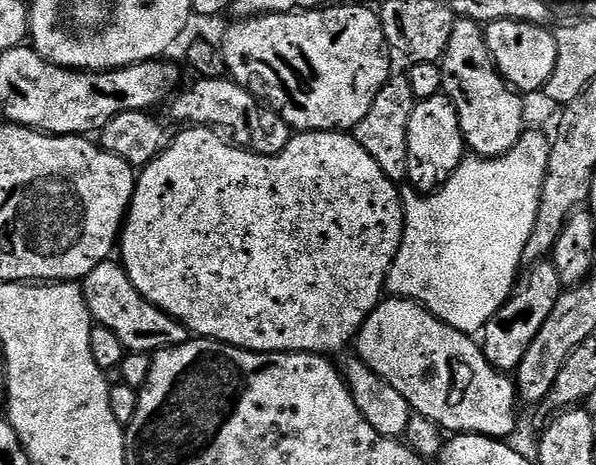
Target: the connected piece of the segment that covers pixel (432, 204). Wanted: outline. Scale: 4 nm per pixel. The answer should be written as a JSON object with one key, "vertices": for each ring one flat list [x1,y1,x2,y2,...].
{"vertices":[[526,131,502,157,467,156,458,170,432,193,403,192,402,242,386,272,385,292,417,301,456,331,481,334,490,318,509,300,520,276,524,265,522,252,536,223,549,154,547,134,545,137,542,131]]}

